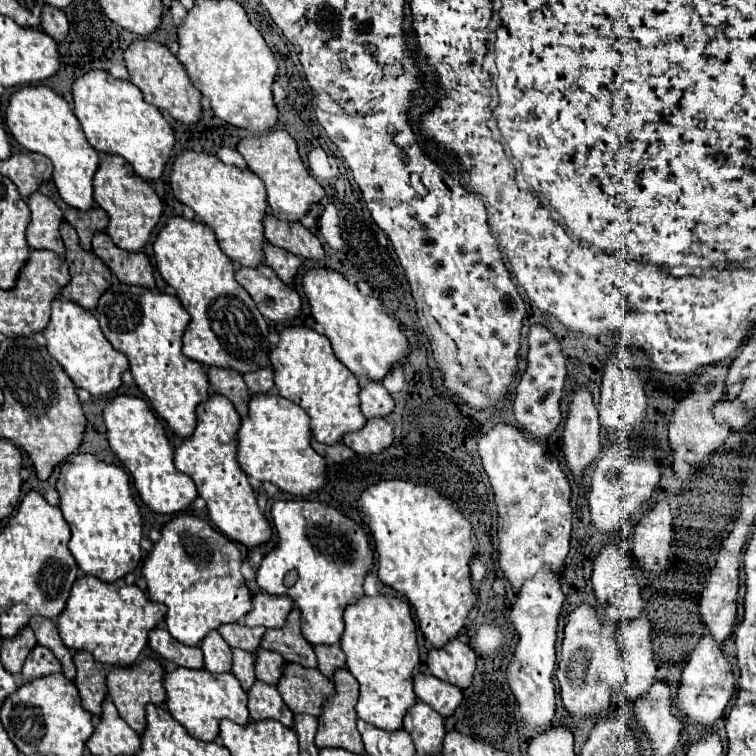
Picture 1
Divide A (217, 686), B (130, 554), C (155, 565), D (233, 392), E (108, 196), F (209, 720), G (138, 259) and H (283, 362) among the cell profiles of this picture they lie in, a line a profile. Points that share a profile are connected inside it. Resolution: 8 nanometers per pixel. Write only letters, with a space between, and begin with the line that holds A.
A F
B
C
D
E
G
H

